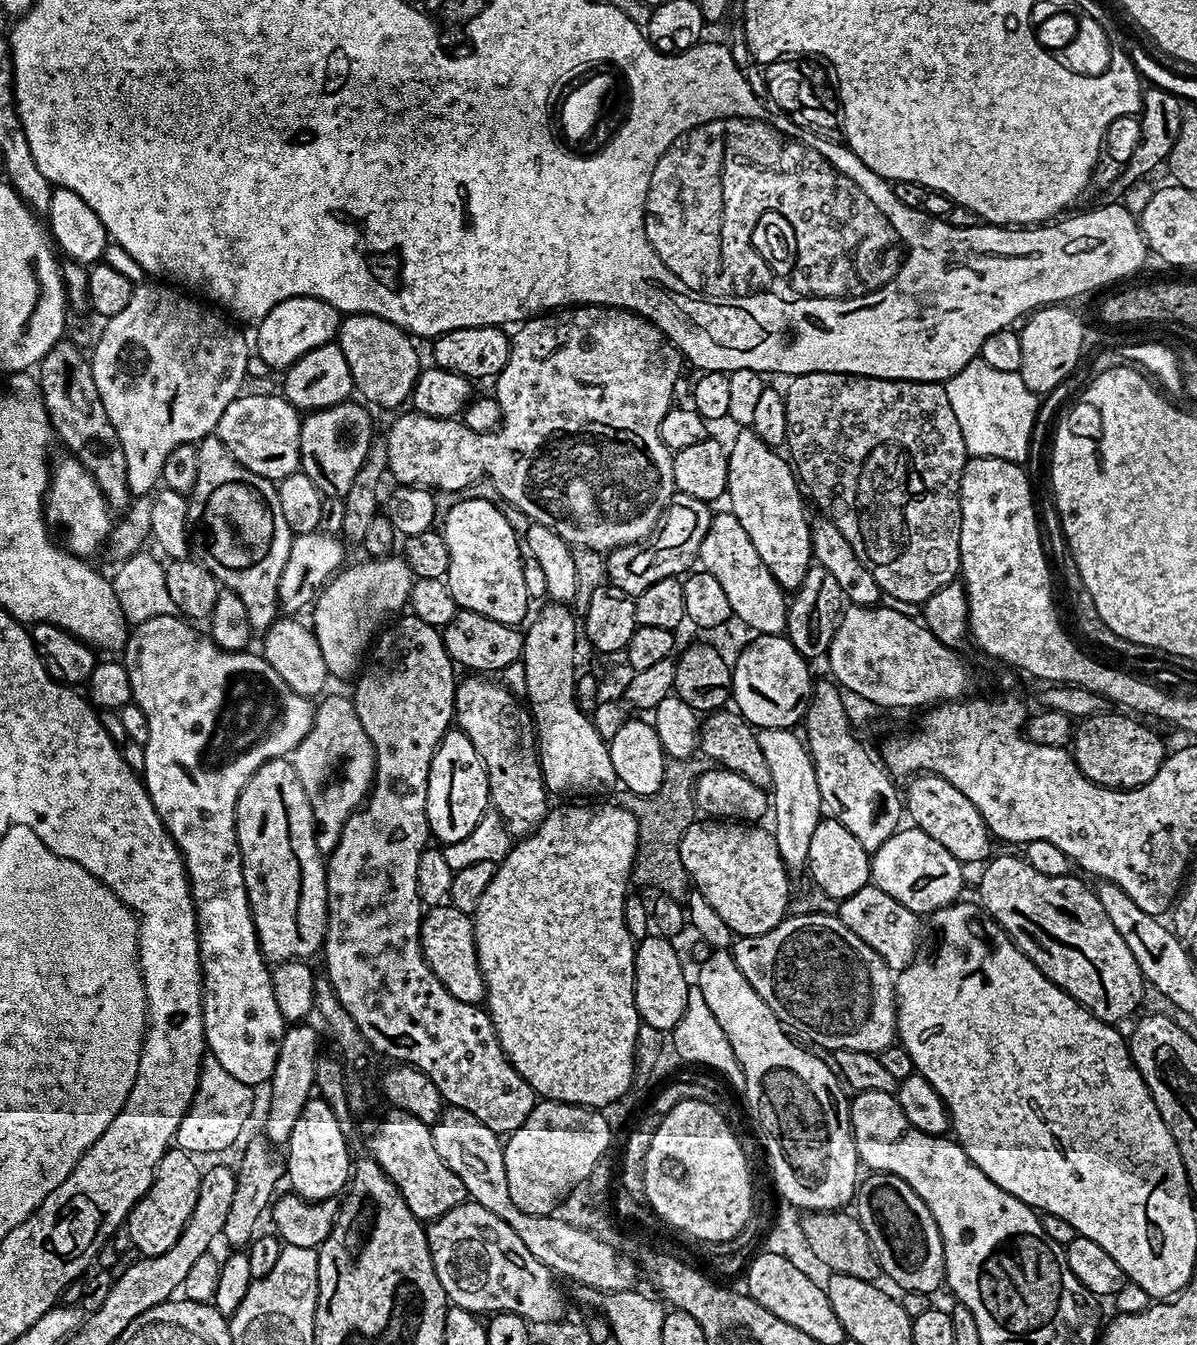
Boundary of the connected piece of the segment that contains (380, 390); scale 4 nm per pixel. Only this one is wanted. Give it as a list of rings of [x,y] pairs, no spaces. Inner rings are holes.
[[[358,312],[341,319],[338,343],[342,354],[346,354],[355,391],[361,392],[369,405],[399,409],[409,403],[412,388],[422,371],[420,356],[412,345],[414,340],[409,333],[388,320]]]

